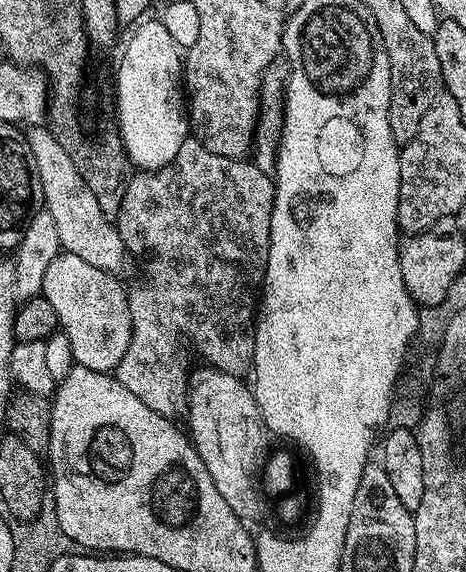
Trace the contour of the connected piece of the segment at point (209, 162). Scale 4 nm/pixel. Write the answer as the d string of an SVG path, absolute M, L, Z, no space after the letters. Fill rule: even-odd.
M196 139L185 141L179 147L179 155L167 167L137 171L130 176L115 224L128 256L141 257L145 286L129 293L133 334L115 376L131 395L143 399L151 411L170 419L186 412L190 370L185 369L185 353L181 350L184 337L193 341L194 351L206 366L239 378L252 370L255 314L271 243L274 184L274 178L259 171L252 160L215 155Z

